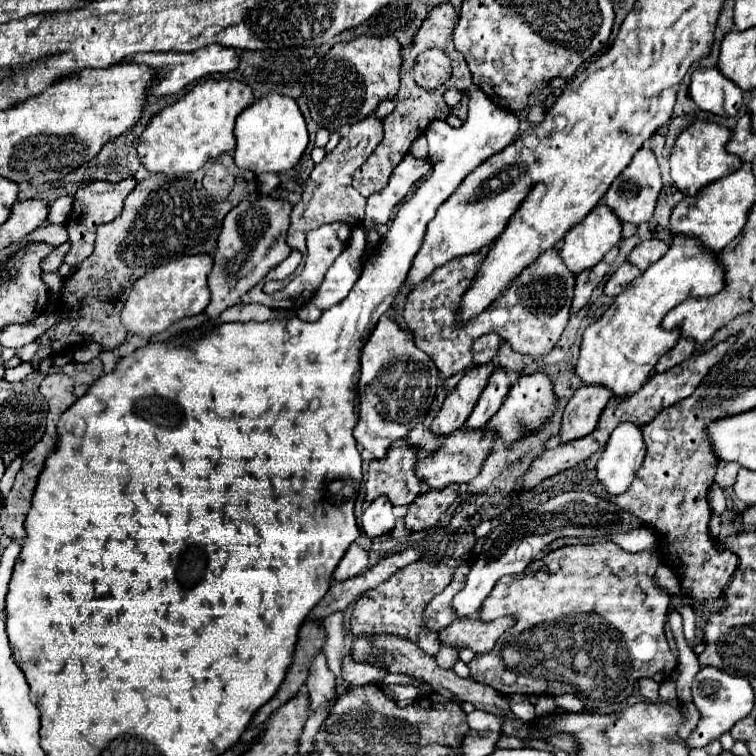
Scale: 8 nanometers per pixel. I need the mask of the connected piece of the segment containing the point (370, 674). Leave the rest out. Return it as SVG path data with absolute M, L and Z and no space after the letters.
M351 653L345 655L343 659L343 679L351 685L365 685L365 683L375 683L385 677L385 669L377 667L367 661L355 661Z

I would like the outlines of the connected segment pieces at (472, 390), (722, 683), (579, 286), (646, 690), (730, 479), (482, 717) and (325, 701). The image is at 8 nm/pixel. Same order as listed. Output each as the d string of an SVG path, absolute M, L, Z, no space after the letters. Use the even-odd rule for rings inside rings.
M495 363L485 365L473 365L467 369L463 379L457 383L457 387L447 395L441 411L431 423L431 431L437 435L447 435L463 427L467 421L471 409L475 407L481 391L485 389L491 373L495 371Z
M711 665L701 667L701 671L697 673L697 677L693 681L691 691L693 691L693 703L701 713L699 725L695 727L693 735L687 739L687 747L691 747L691 749L705 747L713 739L717 739L721 733L729 731L735 725L735 721L747 717L747 713L751 713L751 709L753 709L753 689L751 689L749 681L743 677L729 675Z
M601 261L599 265L595 265L595 269L579 273L577 283L575 283L575 295L573 295L573 303L571 303L571 313L581 311L581 309L589 303L589 297L591 297L593 289L601 283L601 279L605 277L605 273L607 273L609 269L611 269L611 267Z
M641 679L639 681L639 691L649 701L657 701L659 699L659 685L653 679Z
M721 461L719 467L717 467L717 475L715 475L715 483L719 483L723 489L725 487L731 487L735 483L735 477L737 477L737 471L739 471L741 465L733 463L733 461Z
M475 709L473 713L467 715L467 723L471 729L475 731L499 731L499 717L491 715L491 713L483 713L479 709Z
M319 653L319 657L311 665L311 673L307 679L307 691L311 697L311 707L323 707L333 705L335 701L335 675L327 669L325 655Z

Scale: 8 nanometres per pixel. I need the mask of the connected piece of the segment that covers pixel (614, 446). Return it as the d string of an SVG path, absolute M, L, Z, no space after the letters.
M621 423L609 437L601 459L597 461L597 479L609 493L627 491L645 457L645 441L641 425Z

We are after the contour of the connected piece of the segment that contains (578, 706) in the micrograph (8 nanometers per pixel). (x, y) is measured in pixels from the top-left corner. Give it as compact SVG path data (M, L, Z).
M575 695L555 697L555 705L557 705L557 707L563 707L563 709L569 711L569 713L581 713L581 711L583 711L583 703L581 703L581 699L575 697Z

